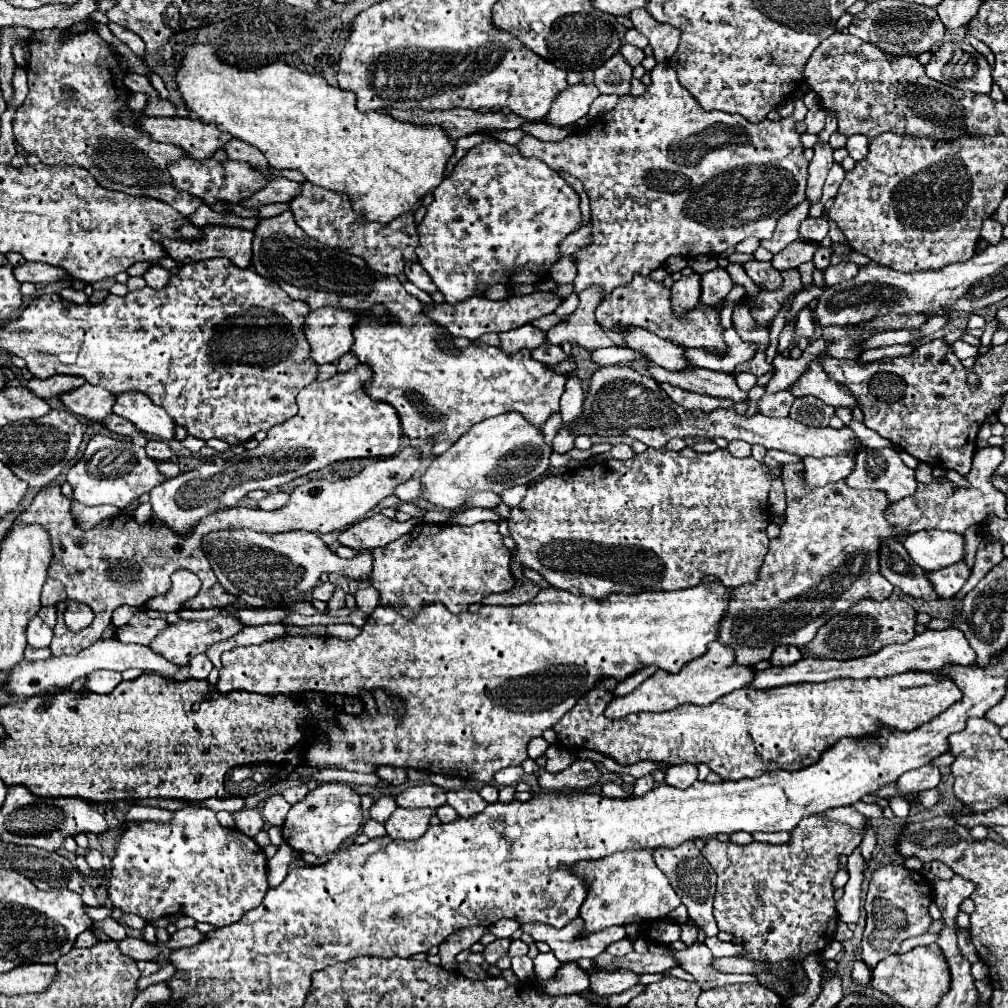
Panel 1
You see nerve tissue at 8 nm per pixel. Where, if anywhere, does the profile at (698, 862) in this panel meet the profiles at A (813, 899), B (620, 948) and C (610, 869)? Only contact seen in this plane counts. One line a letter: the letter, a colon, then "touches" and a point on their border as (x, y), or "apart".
A: touches (716, 887)
B: apart
C: touches (666, 876)

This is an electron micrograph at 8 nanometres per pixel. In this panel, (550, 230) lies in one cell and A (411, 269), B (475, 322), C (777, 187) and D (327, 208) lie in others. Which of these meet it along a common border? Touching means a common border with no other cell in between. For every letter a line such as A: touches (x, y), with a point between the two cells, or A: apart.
A: touches (428, 275)
B: touches (463, 300)
C: touches (535, 158)
D: touches (418, 246)

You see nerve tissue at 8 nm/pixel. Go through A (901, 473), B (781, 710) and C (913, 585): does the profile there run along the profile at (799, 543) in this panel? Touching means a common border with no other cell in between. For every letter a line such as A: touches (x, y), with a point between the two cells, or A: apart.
A: touches (868, 489)
B: apart
C: touches (878, 560)

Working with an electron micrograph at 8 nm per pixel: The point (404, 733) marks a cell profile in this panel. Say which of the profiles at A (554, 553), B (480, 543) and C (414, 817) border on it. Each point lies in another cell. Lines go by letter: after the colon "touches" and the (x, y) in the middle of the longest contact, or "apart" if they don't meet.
A: touches (618, 592)
B: touches (420, 607)
C: apart

